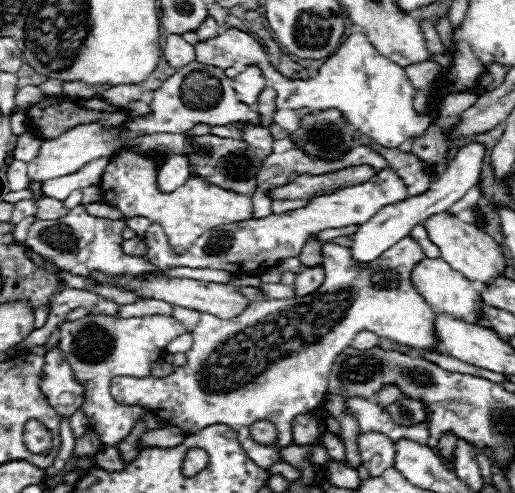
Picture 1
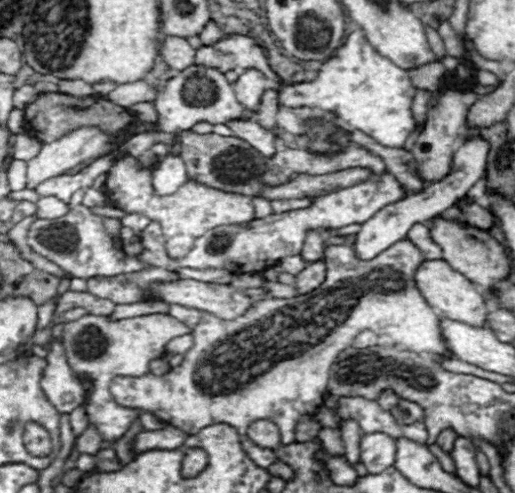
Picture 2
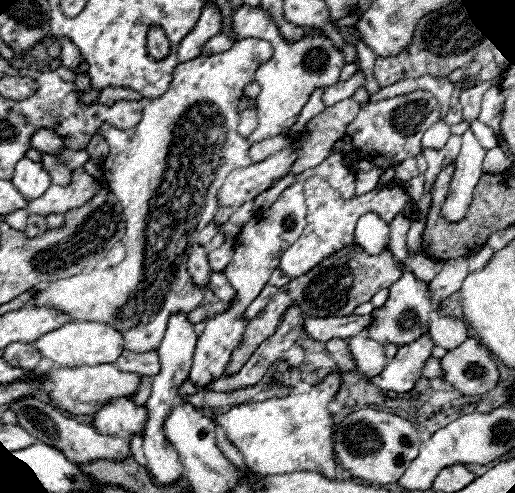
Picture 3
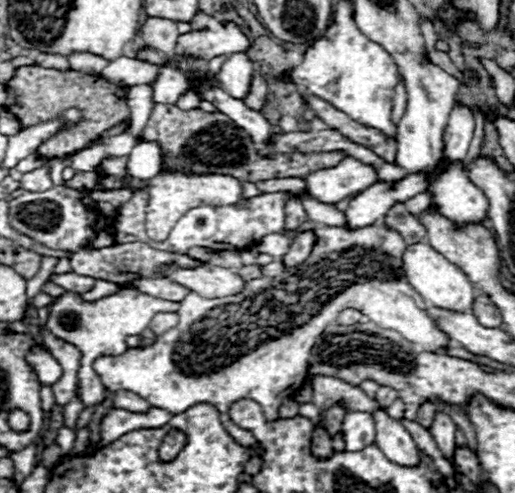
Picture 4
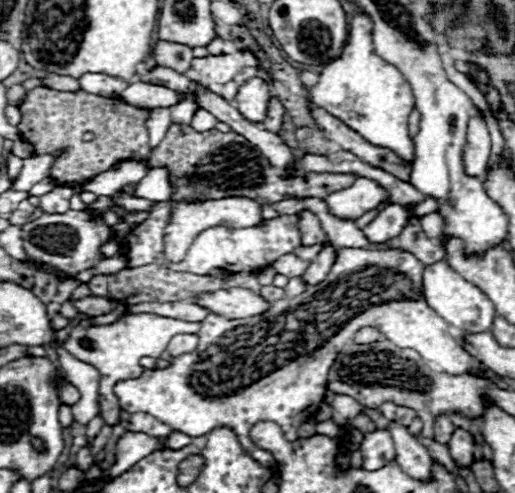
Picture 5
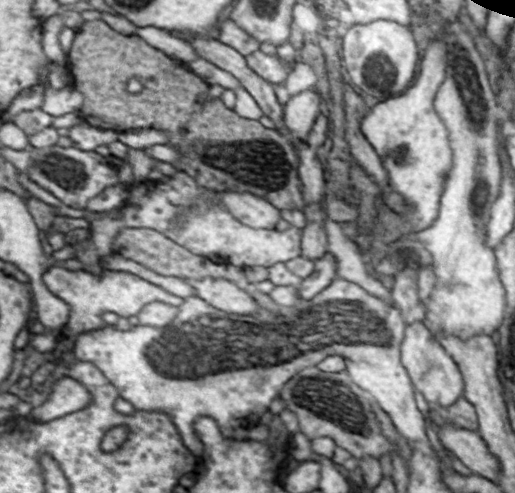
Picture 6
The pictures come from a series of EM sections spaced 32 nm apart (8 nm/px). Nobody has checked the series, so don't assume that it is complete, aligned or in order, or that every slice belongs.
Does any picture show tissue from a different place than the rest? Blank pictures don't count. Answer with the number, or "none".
none

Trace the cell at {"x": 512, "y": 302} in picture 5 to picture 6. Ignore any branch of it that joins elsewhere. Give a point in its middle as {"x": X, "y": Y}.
{"x": 479, "y": 361}

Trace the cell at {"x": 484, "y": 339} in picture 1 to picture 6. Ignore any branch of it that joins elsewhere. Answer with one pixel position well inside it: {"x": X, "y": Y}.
{"x": 469, "y": 448}

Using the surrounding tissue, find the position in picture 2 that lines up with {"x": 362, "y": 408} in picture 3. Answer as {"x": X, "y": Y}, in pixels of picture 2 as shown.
{"x": 291, "y": 57}

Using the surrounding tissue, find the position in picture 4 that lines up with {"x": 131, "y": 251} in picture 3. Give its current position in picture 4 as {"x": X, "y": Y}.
{"x": 335, "y": 309}

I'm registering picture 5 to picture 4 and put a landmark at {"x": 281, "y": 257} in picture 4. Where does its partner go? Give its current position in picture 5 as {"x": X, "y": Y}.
{"x": 298, "y": 278}

